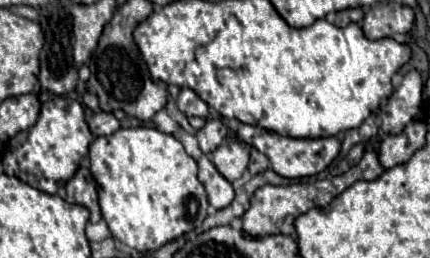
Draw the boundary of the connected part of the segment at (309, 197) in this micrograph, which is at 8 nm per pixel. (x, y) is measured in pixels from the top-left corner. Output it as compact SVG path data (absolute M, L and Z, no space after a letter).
M367 151L363 159L353 165L347 173L323 181L313 181L313 183L293 183L293 185L265 185L259 187L251 199L251 207L243 215L243 231L251 237L265 237L265 235L295 235L295 219L303 215L309 209L321 209L327 207L335 195L351 187L357 179L377 179L381 175L383 167L377 159L375 151Z

